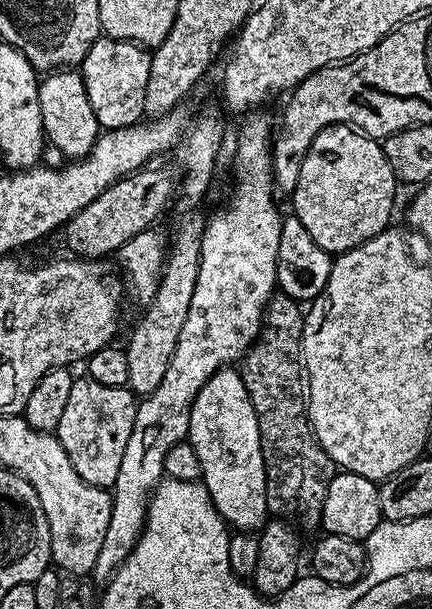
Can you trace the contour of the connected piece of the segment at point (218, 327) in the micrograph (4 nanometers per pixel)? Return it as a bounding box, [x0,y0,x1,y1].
[93,111,283,583]

